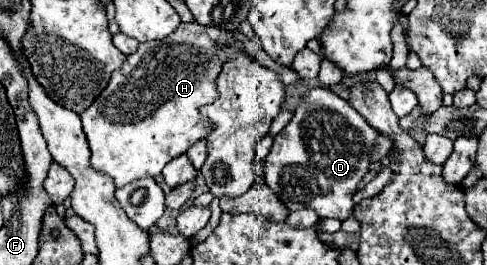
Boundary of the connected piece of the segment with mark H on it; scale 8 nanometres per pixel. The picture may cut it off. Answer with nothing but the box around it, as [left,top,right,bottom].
[81,22,233,188]

